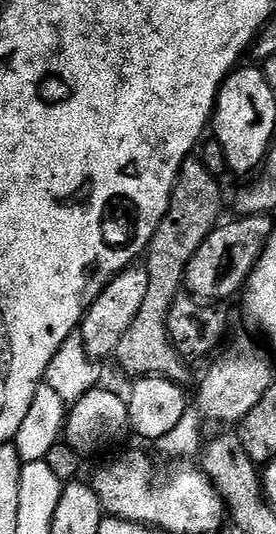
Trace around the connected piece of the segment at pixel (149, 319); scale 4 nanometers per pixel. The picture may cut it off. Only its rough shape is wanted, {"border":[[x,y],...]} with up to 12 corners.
{"border":[[199,158],[180,168],[146,246],[146,299],[114,353],[132,378],[184,382],[166,318],[186,266],[221,223]]}

